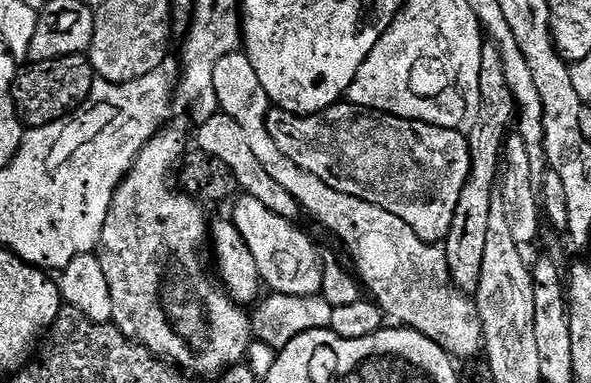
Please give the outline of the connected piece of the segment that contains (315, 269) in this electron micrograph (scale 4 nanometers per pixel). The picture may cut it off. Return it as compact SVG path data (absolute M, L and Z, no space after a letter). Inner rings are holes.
M242 194L235 202L235 209L231 214L231 220L244 239L245 246L251 251L255 259L256 270L266 288L273 293L295 295L296 297L318 296L322 289L321 259L317 257L317 251L310 237L299 225L283 219L264 207L259 199ZM281 270L291 270L291 276L273 277Z

